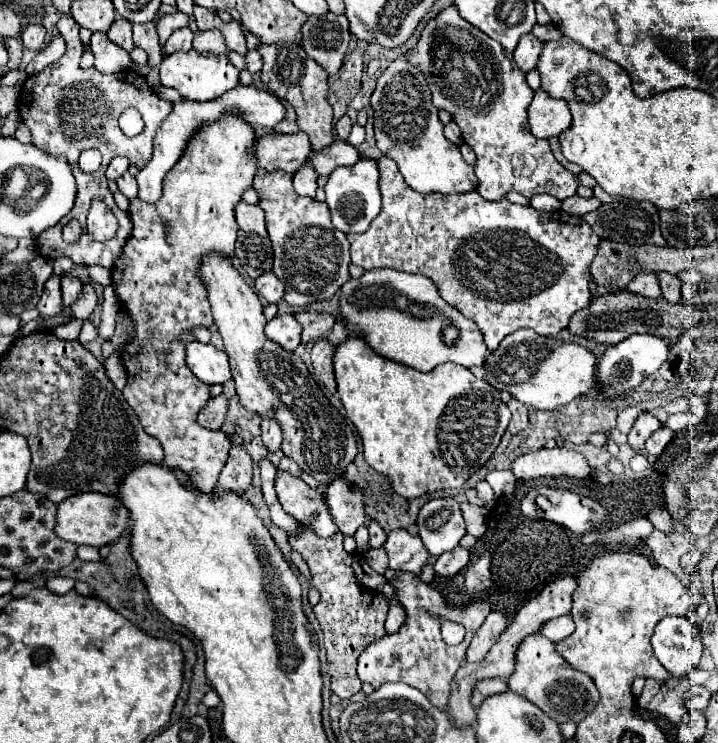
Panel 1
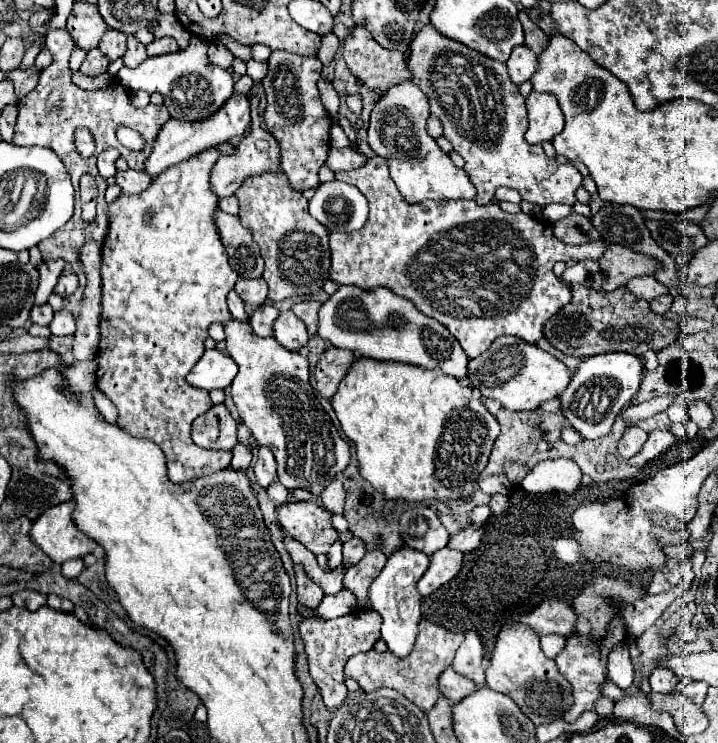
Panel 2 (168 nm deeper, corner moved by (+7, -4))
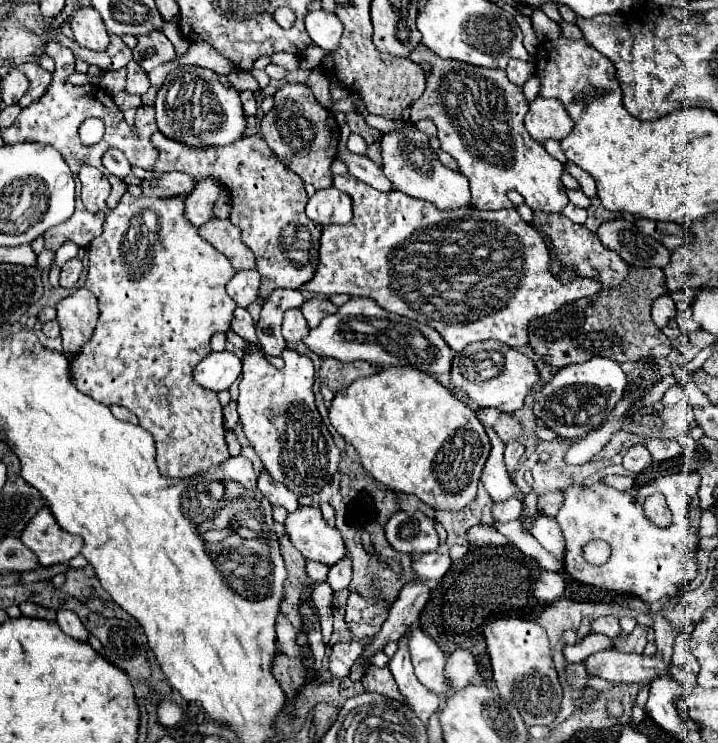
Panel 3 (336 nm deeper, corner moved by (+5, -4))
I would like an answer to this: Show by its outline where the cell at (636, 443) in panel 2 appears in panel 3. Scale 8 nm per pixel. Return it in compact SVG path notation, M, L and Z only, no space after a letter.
M638 444L638 446L632 446L632 448L626 452L624 462L622 462L622 466L624 466L626 470L634 472L634 474L640 474L640 472L646 470L650 464L652 464L650 452L648 452L646 446L640 446L640 444Z

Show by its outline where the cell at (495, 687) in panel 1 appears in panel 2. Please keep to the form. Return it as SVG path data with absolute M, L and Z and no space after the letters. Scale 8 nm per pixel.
M446 668L438 680L440 692L444 696L448 696L448 700L452 704L458 704L460 700L464 700L464 696L470 696L474 690L478 690L474 680L468 680L464 676L460 676L458 672L454 672L452 668Z

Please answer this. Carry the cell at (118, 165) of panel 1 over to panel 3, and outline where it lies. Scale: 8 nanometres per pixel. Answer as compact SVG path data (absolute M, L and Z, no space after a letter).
M110 148L106 154L104 154L104 168L108 170L108 172L112 172L114 176L118 176L118 178L126 178L130 172L132 172L132 166L130 166L130 162L126 160L126 156L120 152L120 150L114 150L114 148Z

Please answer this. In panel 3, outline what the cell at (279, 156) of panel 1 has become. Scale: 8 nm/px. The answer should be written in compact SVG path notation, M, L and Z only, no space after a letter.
M204 178L196 182L194 192L184 200L186 220L190 220L190 224L196 224L196 228L206 224L214 216L212 208L222 192L224 192L224 186L214 178Z

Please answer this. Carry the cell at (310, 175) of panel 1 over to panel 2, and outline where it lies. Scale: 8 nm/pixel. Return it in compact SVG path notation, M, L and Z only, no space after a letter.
M274 50L268 58L268 72L262 80L262 88L268 100L264 120L282 146L282 168L290 180L290 188L304 192L308 188L318 188L318 170L324 164L330 150L330 116L326 114L316 82L320 78L322 64L316 56L296 56L292 52Z

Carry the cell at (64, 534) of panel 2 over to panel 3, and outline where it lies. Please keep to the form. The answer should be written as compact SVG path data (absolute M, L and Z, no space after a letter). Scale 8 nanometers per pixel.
M42 508L42 512L30 520L20 540L36 554L40 566L66 564L82 550L82 538L60 530L48 508Z

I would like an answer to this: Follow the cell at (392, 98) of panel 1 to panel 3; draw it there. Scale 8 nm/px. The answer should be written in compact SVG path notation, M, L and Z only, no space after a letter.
M406 128L402 132L392 132L382 136L382 158L384 158L384 174L394 184L396 190L406 196L426 200L440 210L454 210L462 206L470 206L470 186L468 180L454 170L448 170L436 156L436 152L428 144L428 136L418 128Z

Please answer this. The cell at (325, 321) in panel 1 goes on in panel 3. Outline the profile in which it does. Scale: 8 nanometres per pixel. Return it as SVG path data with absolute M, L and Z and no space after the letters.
M310 298L310 300L302 306L304 318L306 318L306 322L308 322L310 328L318 326L324 316L334 314L336 310L338 310L338 306L332 304L328 298Z

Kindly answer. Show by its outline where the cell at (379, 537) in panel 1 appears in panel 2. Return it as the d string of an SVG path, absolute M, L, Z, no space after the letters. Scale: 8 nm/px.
M352 536L348 542L344 542L342 552L344 552L344 564L350 564L352 566L352 564L360 562L362 556L366 554L366 544L360 538Z

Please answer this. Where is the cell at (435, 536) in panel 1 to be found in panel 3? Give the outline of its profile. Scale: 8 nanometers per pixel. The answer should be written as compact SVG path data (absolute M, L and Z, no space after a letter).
M396 512L384 530L388 544L398 552L420 556L438 550L434 520L422 512Z

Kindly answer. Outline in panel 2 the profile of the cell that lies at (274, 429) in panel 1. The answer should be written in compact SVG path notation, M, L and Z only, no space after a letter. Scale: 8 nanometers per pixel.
M264 446L258 448L258 460L254 464L254 472L256 472L256 480L264 488L268 488L268 484L276 480L276 460L274 460L272 452Z

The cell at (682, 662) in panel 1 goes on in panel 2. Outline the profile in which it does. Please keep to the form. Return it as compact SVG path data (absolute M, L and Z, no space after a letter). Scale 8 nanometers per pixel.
M656 666L652 672L650 672L650 686L654 692L662 692L662 694L670 694L676 684L678 684L678 676L670 670L670 668L664 668L664 666Z

